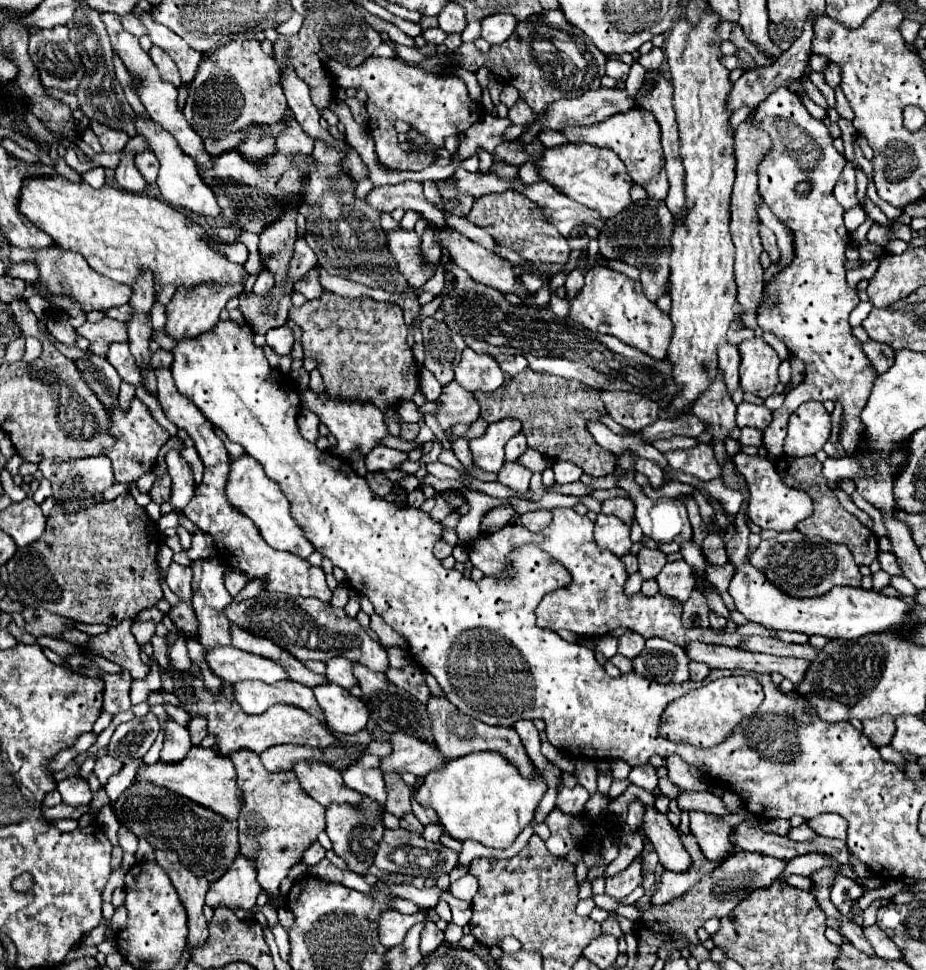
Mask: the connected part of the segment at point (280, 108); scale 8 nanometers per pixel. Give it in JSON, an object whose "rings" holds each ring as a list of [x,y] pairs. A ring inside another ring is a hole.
{"rings":[[[239,36],[223,42],[201,60],[193,86],[189,86],[183,114],[203,138],[225,138],[249,124],[277,124],[285,108],[287,100],[275,58],[261,50],[261,42],[255,36]]]}

